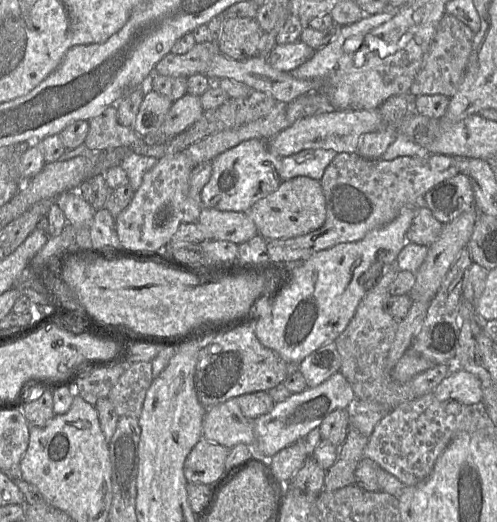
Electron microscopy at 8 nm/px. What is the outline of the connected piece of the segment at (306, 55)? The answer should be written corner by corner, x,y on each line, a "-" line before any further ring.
299,40
284,45
276,44
266,60
276,70
291,72
310,60
315,52
316,50

